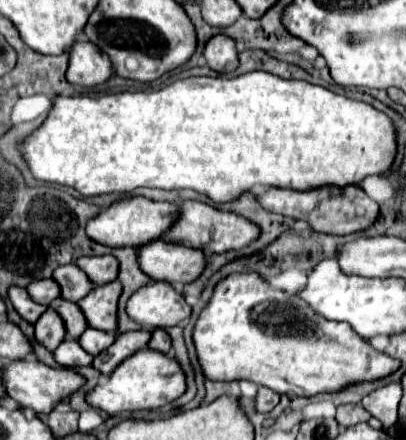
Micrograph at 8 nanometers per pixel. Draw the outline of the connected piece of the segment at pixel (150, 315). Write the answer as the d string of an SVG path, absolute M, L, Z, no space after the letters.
M150 282L138 288L126 302L126 314L148 328L176 326L190 316L192 308L168 282Z

